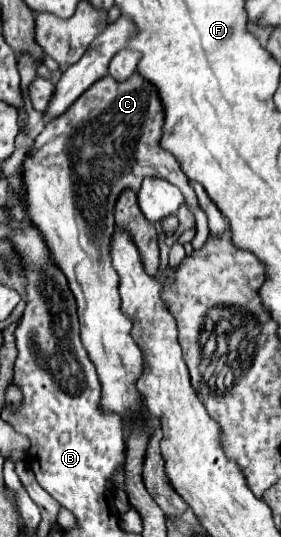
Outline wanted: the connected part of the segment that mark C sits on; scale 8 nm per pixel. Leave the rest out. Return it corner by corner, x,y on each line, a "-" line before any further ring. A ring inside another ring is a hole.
134,74
126,82
116,82
112,76
104,76
96,84
92,84
64,114
60,114
56,120
46,124
42,134
36,138
32,154
22,164
28,216
44,234
44,240
52,252
52,258
54,258
56,266
66,274
68,286
78,302
80,336
82,336
82,344
84,344
90,360
94,362
94,366
98,370
98,378
102,384
102,408
108,412
118,412
124,420
124,426
132,412
142,412
140,394
134,386
134,382
142,374
142,352
128,334
132,324
120,310
118,274
112,268
112,258
110,258
110,242
112,242
112,234
116,228
114,226
114,204
116,204
120,192
124,192
124,190
130,188
130,190
138,192
140,184
146,176
164,178
170,184
180,188
180,192
184,194
186,206
190,208
190,212
196,218
196,236
192,240
192,246
194,248
204,246
208,232
210,232
206,212
198,206
198,196
192,190
186,174
180,170
176,158
170,152
166,152
164,148
160,148
162,124
164,124
162,104
156,94
156,88
150,82
142,80
138,74
-
100,130
106,130
106,132
102,132
102,140
104,140
104,134
110,136
110,140
114,140
114,150
110,156
106,154
106,158
100,158
100,154
98,154
98,158
94,156
94,164
84,166
82,148
90,148
90,144
94,146

